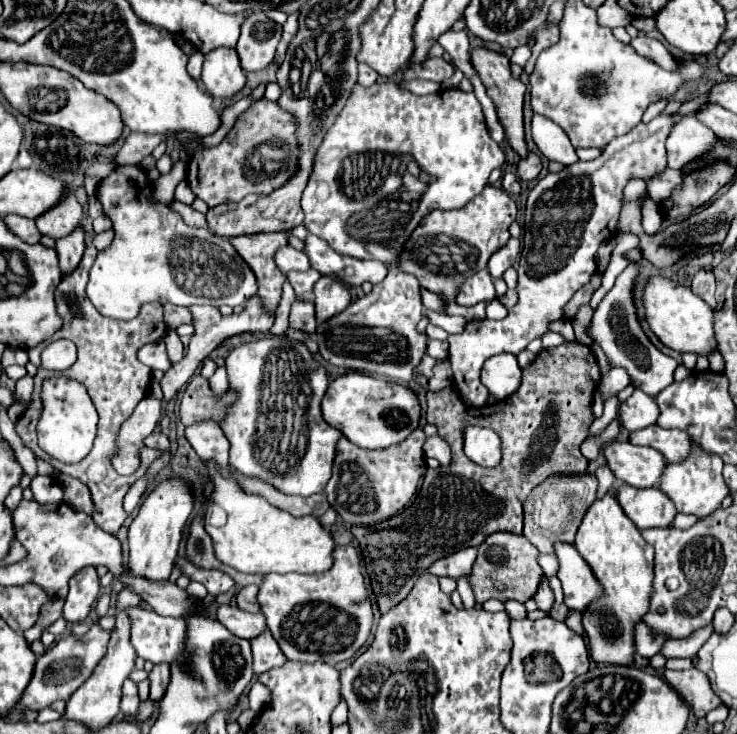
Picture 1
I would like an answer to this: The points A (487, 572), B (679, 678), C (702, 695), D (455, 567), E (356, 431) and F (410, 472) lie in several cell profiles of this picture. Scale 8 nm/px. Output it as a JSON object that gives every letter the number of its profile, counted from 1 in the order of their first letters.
{"A":1,"B":2,"C":2,"D":3,"E":4,"F":5}

